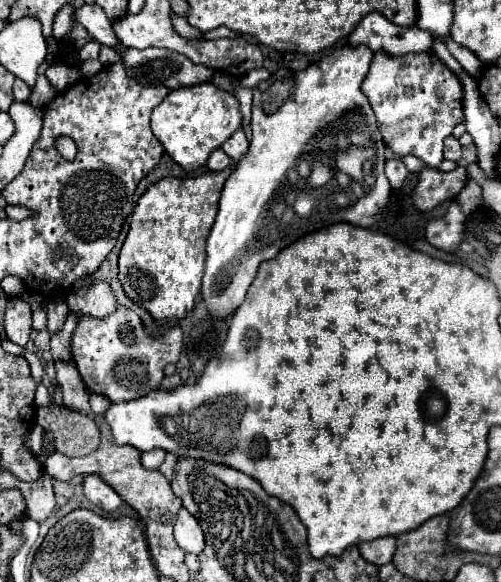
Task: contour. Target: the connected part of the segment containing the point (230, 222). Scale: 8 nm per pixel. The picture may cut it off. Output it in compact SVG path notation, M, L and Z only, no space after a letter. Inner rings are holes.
M346 45L322 57L318 63L312 63L306 71L280 69L270 75L268 81L262 81L253 89L250 126L254 129L254 135L250 140L250 149L246 157L236 163L236 169L224 183L218 215L206 241L202 299L214 321L232 317L234 311L244 303L244 295L262 261L274 259L296 239L340 221L370 227L372 221L384 211L390 197L390 183L384 173L384 141L380 137L372 107L362 93L362 81L368 73L372 57L374 53L366 45ZM338 153L354 153L354 177L340 171ZM314 163L332 165L334 175L324 187L314 187L310 183Z

